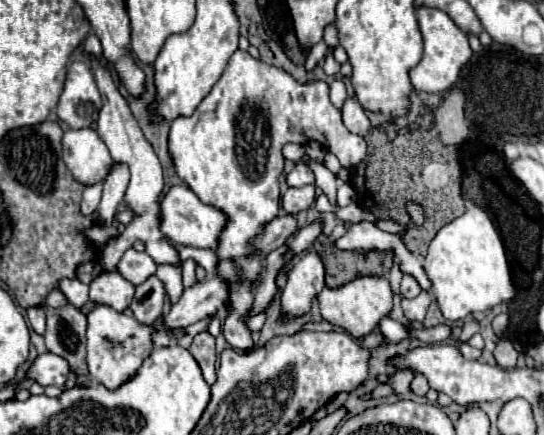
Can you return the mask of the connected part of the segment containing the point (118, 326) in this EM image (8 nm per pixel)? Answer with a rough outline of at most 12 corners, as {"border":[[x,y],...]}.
{"border":[[108,307],[86,313],[90,379],[120,387],[150,355],[152,327]]}

